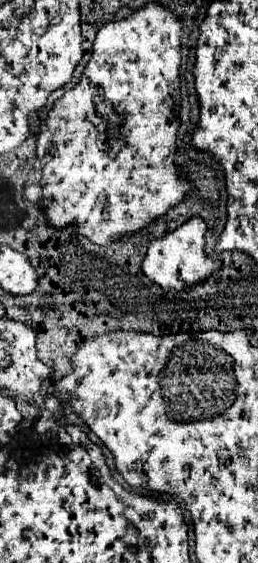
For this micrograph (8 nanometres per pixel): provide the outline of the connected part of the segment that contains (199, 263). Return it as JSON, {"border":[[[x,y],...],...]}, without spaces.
{"border":[[[190,218],[188,222],[184,222],[174,232],[154,240],[148,246],[146,258],[142,262],[144,274],[152,282],[156,282],[164,292],[168,292],[168,290],[180,292],[180,290],[184,290],[184,286],[202,284],[208,276],[212,276],[214,272],[218,272],[222,268],[222,262],[216,262],[216,260],[206,256],[206,252],[204,252],[204,234],[206,234],[204,220],[202,218]]]}

